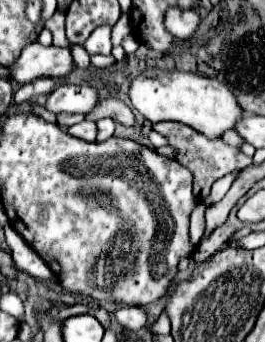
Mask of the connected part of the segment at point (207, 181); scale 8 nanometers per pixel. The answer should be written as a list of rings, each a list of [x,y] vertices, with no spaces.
[[[155,123],[153,129],[161,135],[165,135],[169,139],[169,145],[177,149],[177,155],[175,159],[187,167],[189,171],[193,171],[193,177],[195,177],[195,185],[193,185],[193,193],[203,199],[209,191],[211,191],[211,185],[221,179],[223,175],[227,175],[229,171],[239,171],[245,167],[245,163],[249,163],[249,159],[245,155],[241,155],[241,161],[237,161],[237,155],[239,155],[239,149],[237,147],[231,147],[227,145],[223,139],[209,139],[205,135],[201,135],[199,131],[183,125],[183,123]]]

